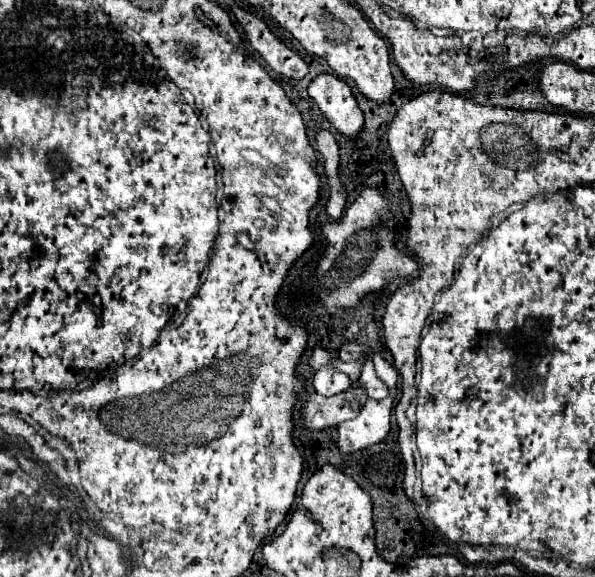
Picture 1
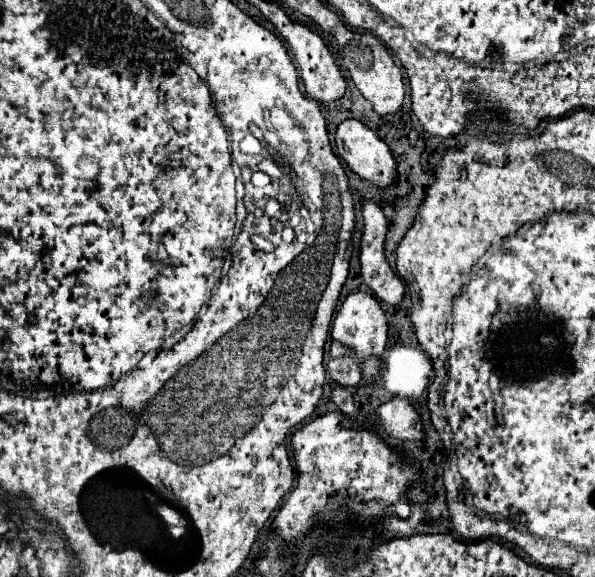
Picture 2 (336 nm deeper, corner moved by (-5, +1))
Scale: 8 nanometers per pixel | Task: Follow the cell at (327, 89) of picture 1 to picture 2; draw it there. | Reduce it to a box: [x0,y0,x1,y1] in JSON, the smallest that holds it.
[335,118,397,188]

